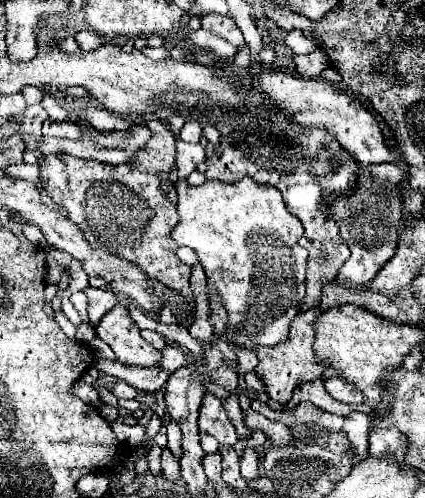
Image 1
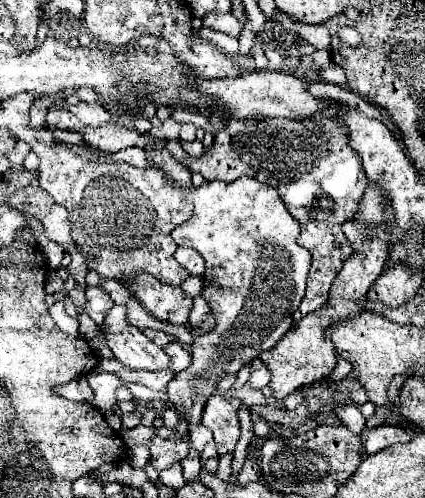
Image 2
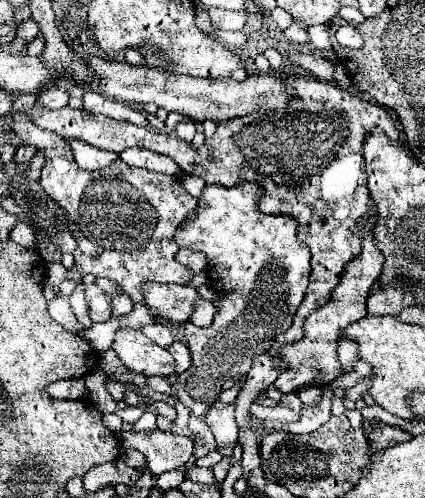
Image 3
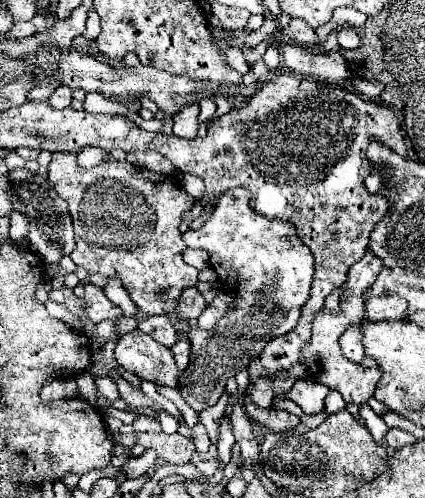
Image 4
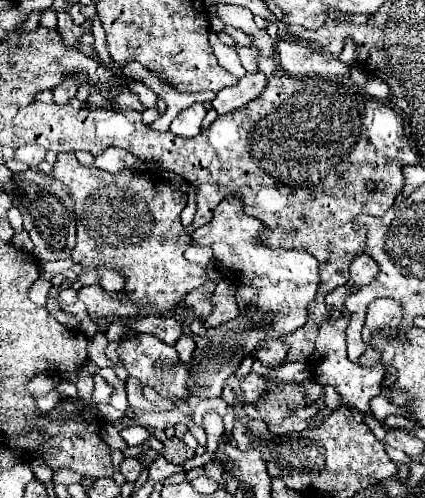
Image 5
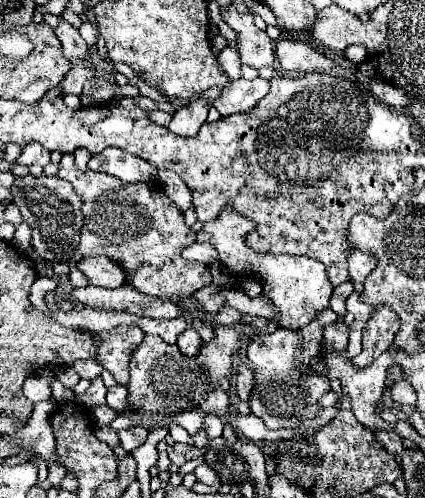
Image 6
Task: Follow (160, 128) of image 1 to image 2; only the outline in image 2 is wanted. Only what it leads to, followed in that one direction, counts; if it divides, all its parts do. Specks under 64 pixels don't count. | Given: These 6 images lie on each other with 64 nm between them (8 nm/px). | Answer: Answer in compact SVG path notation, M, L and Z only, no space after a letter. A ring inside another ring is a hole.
M146 146L144 152L146 152L148 162L152 162L154 166L162 168L168 176L172 176L176 186L182 190L184 200L192 204L190 218L172 230L172 238L178 246L192 246L204 258L206 270L204 270L202 298L208 302L216 318L214 330L210 330L204 336L194 338L194 344L190 346L192 364L186 370L178 372L168 382L170 408L180 418L184 418L190 428L200 422L206 400L214 394L218 380L226 372L238 372L244 364L258 358L260 352L274 348L276 342L282 340L286 332L292 328L292 314L300 306L304 298L304 290L306 290L306 276L310 270L310 252L296 244L300 236L300 224L288 214L282 198L276 194L272 186L244 176L230 184L222 180L212 180L212 182L204 182L198 188L192 188L190 172L184 170L184 166L166 148ZM190 444L188 456L180 462L182 466L182 474L186 478L186 482L198 482L200 480L200 468L202 468L202 458L200 452Z

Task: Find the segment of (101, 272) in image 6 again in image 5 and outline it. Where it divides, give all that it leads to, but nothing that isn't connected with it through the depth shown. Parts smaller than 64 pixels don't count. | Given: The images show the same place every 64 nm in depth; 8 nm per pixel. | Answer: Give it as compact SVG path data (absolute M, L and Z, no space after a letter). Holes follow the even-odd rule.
M102 272L100 276L102 276L100 286L102 286L110 296L120 298L120 294L124 292L124 278L122 278L118 272Z

